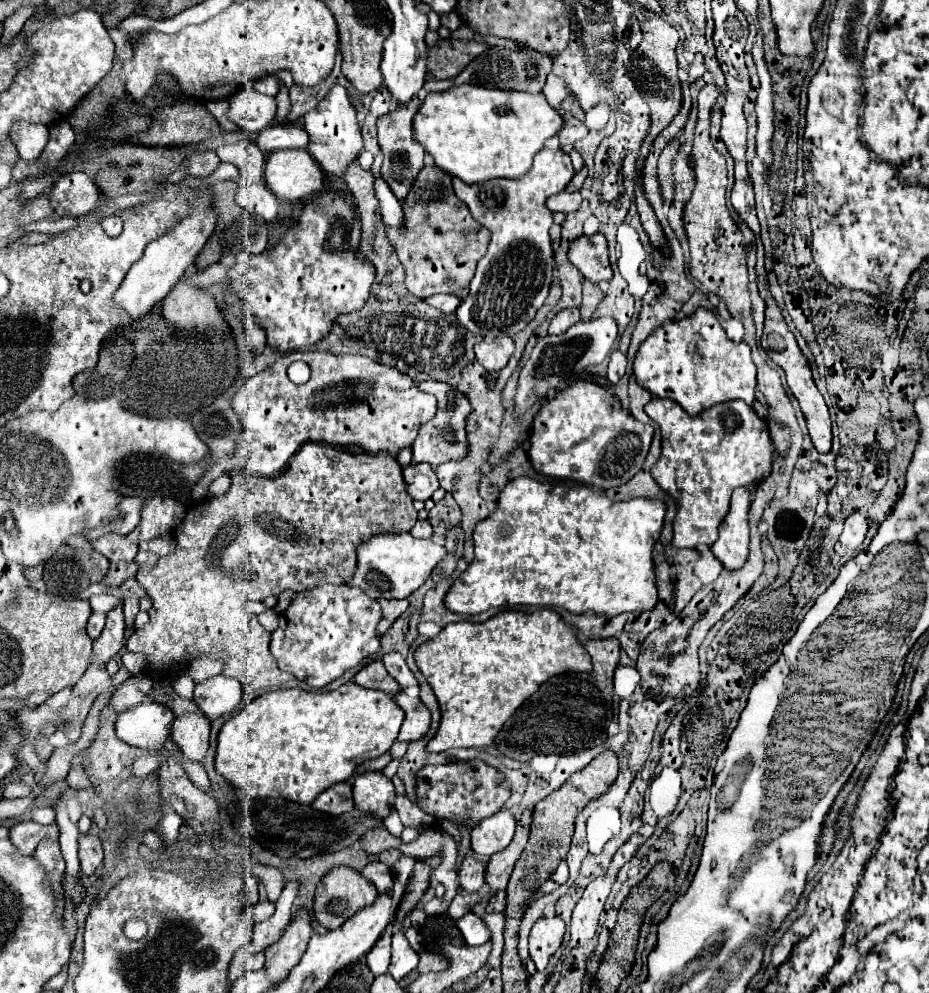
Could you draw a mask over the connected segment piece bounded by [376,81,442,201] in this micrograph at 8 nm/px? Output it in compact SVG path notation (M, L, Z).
M426 81L424 89L416 97L412 97L408 103L398 105L394 111L390 111L386 115L380 115L378 121L376 121L376 125L378 125L378 143L380 143L380 149L382 149L382 155L384 155L384 163L382 163L380 173L382 173L382 179L390 185L390 189L394 191L394 195L400 201L406 199L418 171L424 165L424 157L426 157L424 147L420 147L412 137L412 117L414 117L416 109L420 107L420 97L424 99L424 95L428 95L430 91L438 91L438 89L442 89L440 81L438 83L436 81Z

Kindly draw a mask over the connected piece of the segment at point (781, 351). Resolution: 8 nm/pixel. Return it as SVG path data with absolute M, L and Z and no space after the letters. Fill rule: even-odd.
M766 303L766 323L764 323L764 333L762 333L762 347L764 351L768 353L768 357L784 369L786 373L786 381L788 381L788 387L792 391L792 395L796 397L796 401L800 403L800 409L804 413L804 419L806 419L806 427L808 427L808 433L810 433L810 439L816 447L818 453L828 453L830 447L832 447L832 433L830 433L830 413L828 413L828 407L820 395L820 391L816 389L814 381L812 381L812 371L810 371L810 365L806 361L806 357L802 355L794 335L790 333L780 309L776 303Z

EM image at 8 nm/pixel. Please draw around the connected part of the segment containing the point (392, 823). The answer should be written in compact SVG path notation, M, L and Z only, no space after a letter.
M393 808L389 816L385 818L384 825L392 835L398 838L404 829L404 826L395 808Z

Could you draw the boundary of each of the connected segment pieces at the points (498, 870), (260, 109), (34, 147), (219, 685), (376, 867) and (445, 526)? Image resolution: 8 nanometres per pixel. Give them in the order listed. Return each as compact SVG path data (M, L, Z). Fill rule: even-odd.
M524 809L520 821L516 823L516 835L514 835L512 843L504 851L490 857L490 861L486 865L486 881L492 887L492 891L500 891L508 885L514 863L518 861L520 853L526 847L526 841L530 835L530 823L532 823L532 809Z
M244 89L232 95L226 117L248 133L260 133L275 119L277 103L274 97L262 95L254 89Z
M18 121L12 125L10 137L20 153L20 158L27 161L37 160L48 143L48 127L46 125L32 125Z
M216 675L212 679L196 683L192 701L204 711L208 719L216 719L232 713L242 699L242 687L236 679Z
M372 861L368 863L362 871L360 871L366 879L370 879L378 891L392 891L394 887L394 877L392 877L392 871L386 863L382 861Z
M446 493L446 497L442 501L438 501L434 505L434 509L428 515L428 521L434 527L436 535L444 535L450 527L460 523L460 507L454 503L454 497L450 493Z

